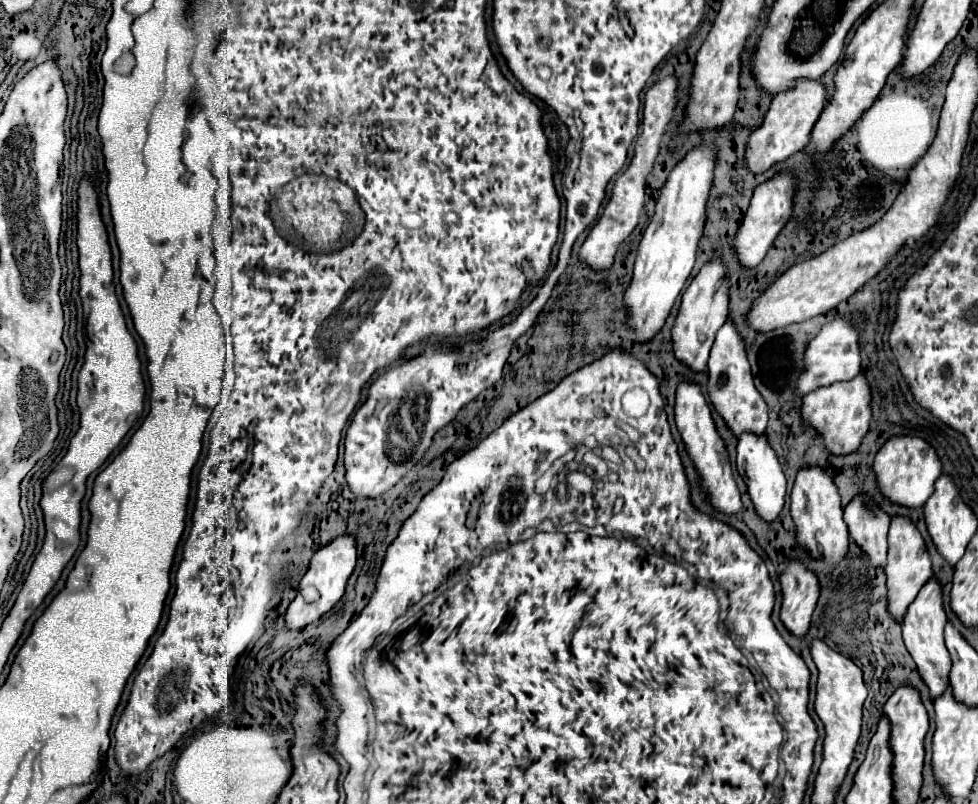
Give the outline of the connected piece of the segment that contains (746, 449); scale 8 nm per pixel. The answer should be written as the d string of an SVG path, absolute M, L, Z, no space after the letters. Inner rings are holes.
M743 434L739 438L739 444L737 444L737 470L741 474L741 478L745 480L747 484L747 490L749 490L749 496L751 496L751 502L755 506L755 512L761 520L765 520L767 524L775 522L783 504L785 504L785 476L783 476L783 470L779 466L779 460L775 458L769 442L765 436L761 438L755 438L751 434Z

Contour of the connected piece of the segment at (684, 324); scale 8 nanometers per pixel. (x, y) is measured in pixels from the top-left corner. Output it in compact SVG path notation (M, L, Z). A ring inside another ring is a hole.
M713 260L701 268L701 272L695 276L695 280L689 284L689 288L683 294L679 314L671 328L673 354L679 362L683 362L695 374L701 374L707 370L707 358L709 358L709 350L713 346L715 334L727 320L727 306L729 306L727 284L729 280L725 278L723 264L719 260Z

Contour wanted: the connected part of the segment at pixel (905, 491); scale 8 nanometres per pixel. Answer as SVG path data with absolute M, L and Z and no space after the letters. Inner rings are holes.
M901 436L885 442L885 446L875 456L873 470L879 492L885 496L885 500L907 508L921 508L933 494L935 480L941 476L941 462L935 450L921 438Z

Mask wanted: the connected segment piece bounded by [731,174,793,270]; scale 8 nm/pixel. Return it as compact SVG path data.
M777 174L769 182L755 188L751 204L745 210L739 230L735 234L735 240L731 244L741 270L755 268L765 258L769 246L773 244L773 240L781 232L781 228L785 226L785 222L791 214L791 206L793 206L793 174Z

